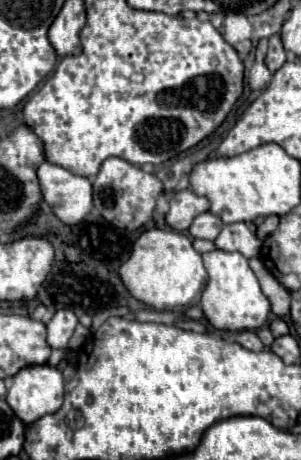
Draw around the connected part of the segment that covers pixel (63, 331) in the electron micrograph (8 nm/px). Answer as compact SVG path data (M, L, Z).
M70 309L56 311L56 315L46 325L46 329L48 329L48 337L46 337L48 345L52 349L66 349L72 333L74 333L76 323L78 323L78 319Z

